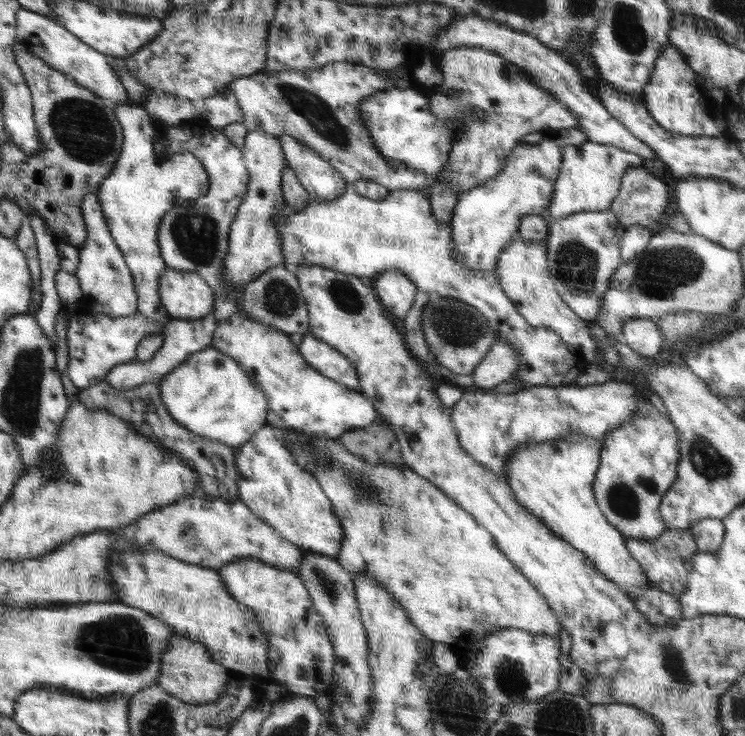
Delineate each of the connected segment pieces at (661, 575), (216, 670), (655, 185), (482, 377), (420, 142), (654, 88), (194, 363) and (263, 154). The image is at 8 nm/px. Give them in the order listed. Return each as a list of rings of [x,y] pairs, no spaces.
[[[667,529],[655,539],[648,541],[626,536],[624,542],[632,557],[642,565],[646,577],[656,587],[676,598],[685,591],[689,573],[685,564],[691,561],[699,552],[696,542],[694,542],[694,538],[692,538],[692,534],[688,529]]]
[[[174,635],[166,641],[166,651],[162,653],[162,663],[160,663],[160,676],[158,685],[168,691],[170,695],[182,699],[187,704],[201,706],[215,702],[224,691],[226,691],[229,670],[222,664],[214,662],[209,650],[202,643]]]
[[[640,166],[624,172],[620,190],[609,209],[624,227],[639,225],[654,232],[662,228],[662,220],[665,218],[662,214],[668,212],[668,204],[670,204],[668,185],[660,178],[655,178],[648,173],[643,166]]]
[[[496,342],[485,358],[475,367],[472,378],[476,389],[486,390],[500,382],[510,382],[516,375],[518,360],[516,350],[506,342]]]
[[[392,88],[368,96],[360,102],[358,114],[370,131],[374,147],[386,157],[386,162],[390,161],[392,165],[404,163],[406,167],[422,171],[431,177],[444,170],[452,142],[456,140],[458,132],[466,128],[466,115],[460,113],[450,121],[438,119],[430,111],[430,98],[414,88]]]
[[[666,43],[664,51],[658,55],[650,80],[642,89],[643,102],[648,113],[662,128],[688,136],[718,137],[724,130],[724,122],[714,118],[713,101],[702,79],[686,64],[684,55],[672,45]]]
[[[210,346],[194,353],[160,379],[160,399],[166,411],[184,428],[236,447],[264,427],[268,416],[266,394],[246,373],[241,364]]]
[[[260,130],[248,131],[241,153],[248,170],[249,181],[229,231],[229,252],[222,274],[223,284],[231,286],[229,290],[242,290],[270,268],[284,264],[281,235],[274,220],[274,216],[287,204],[280,186],[282,172],[289,166],[282,153],[280,139]]]

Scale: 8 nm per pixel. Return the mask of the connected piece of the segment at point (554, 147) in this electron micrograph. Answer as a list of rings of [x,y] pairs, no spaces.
[[[548,137],[538,143],[521,142],[510,151],[498,174],[460,196],[450,220],[457,262],[473,270],[495,270],[505,246],[519,235],[524,216],[536,214],[548,219],[562,154],[562,149]]]

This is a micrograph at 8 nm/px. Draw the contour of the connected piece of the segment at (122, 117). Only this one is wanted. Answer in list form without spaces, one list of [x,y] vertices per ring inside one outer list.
[[[116,104],[114,113],[122,125],[122,152],[112,172],[100,182],[98,198],[106,217],[110,235],[122,252],[125,264],[132,273],[137,295],[137,312],[148,316],[155,324],[166,324],[172,317],[161,304],[159,285],[167,265],[157,242],[158,227],[166,212],[192,199],[204,196],[209,190],[210,177],[202,161],[192,153],[158,155],[152,138],[155,123],[148,112],[134,104]]]

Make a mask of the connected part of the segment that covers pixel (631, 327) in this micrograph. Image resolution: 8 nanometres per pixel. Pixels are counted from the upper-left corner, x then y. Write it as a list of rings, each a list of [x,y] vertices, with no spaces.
[[[632,318],[622,326],[622,340],[626,346],[644,358],[661,354],[662,333],[657,321],[648,318]]]

